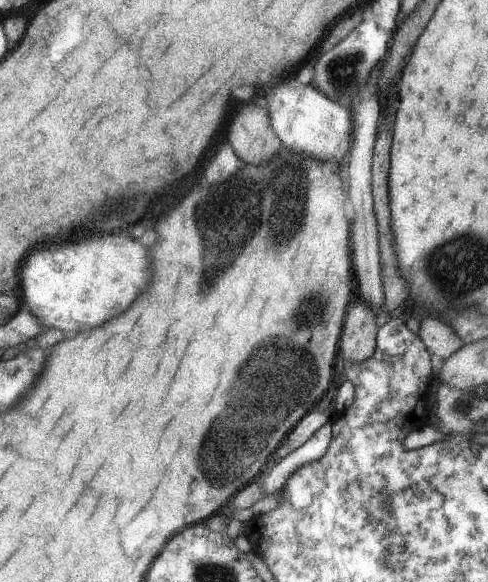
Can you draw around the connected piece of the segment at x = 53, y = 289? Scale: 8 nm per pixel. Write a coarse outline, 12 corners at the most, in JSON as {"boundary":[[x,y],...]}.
{"boundary":[[102,234],[24,262],[21,308],[76,334],[150,284],[148,250]]}

